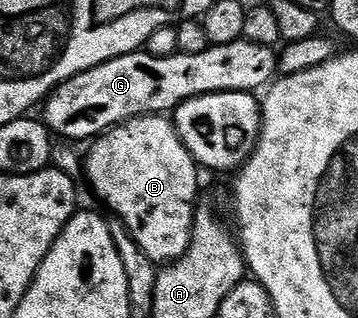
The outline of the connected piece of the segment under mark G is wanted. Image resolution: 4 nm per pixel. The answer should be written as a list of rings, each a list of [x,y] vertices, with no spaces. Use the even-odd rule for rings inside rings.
[[[245,38],[233,41],[229,45],[213,45],[209,49],[205,49],[205,53],[193,53],[192,55],[181,55],[176,53],[169,57],[153,57],[152,55],[148,55],[146,50],[140,49],[138,51],[131,51],[128,55],[122,55],[116,59],[105,61],[101,65],[97,65],[85,73],[79,73],[77,77],[69,77],[69,81],[65,81],[61,86],[56,87],[55,90],[47,96],[41,107],[41,112],[43,111],[41,119],[42,122],[46,124],[48,130],[56,136],[59,134],[64,135],[67,139],[87,139],[86,141],[94,141],[98,139],[100,135],[104,135],[106,131],[110,131],[111,128],[119,126],[120,123],[127,123],[131,119],[140,119],[142,115],[163,115],[164,113],[174,112],[175,108],[180,107],[184,101],[187,99],[196,99],[198,95],[216,95],[222,91],[258,92],[258,87],[260,87],[260,89],[266,88],[268,84],[276,78],[278,70],[279,56],[276,48],[250,43],[250,41]]]

